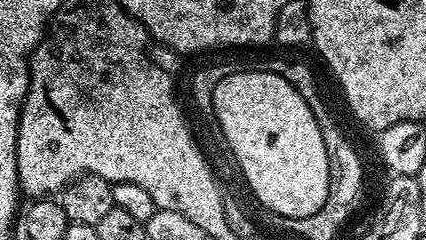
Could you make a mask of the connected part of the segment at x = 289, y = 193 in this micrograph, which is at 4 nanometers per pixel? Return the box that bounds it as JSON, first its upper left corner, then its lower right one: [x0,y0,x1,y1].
[212,69,329,213]

